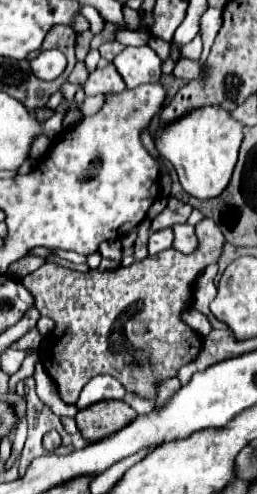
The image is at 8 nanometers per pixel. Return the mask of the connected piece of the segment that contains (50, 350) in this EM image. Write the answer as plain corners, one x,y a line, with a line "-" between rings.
203,218
195,226
195,234
197,248
191,254
167,248
155,256
147,256
143,262
135,262
129,268
119,266
111,272
77,272
63,268
55,262
45,262
39,270
31,272
21,280
21,284
31,290
31,294
35,294
35,308
39,310
39,314
53,318
57,324
53,334
45,336
45,342
39,348
39,356
65,404
75,404
81,388
99,374
109,374
117,378
131,394
155,400
159,384
175,378
181,366
193,362
199,356
203,348
203,338
199,336
199,332
183,322
181,314
187,312
193,304
193,290
199,272
219,262
225,238
211,218

